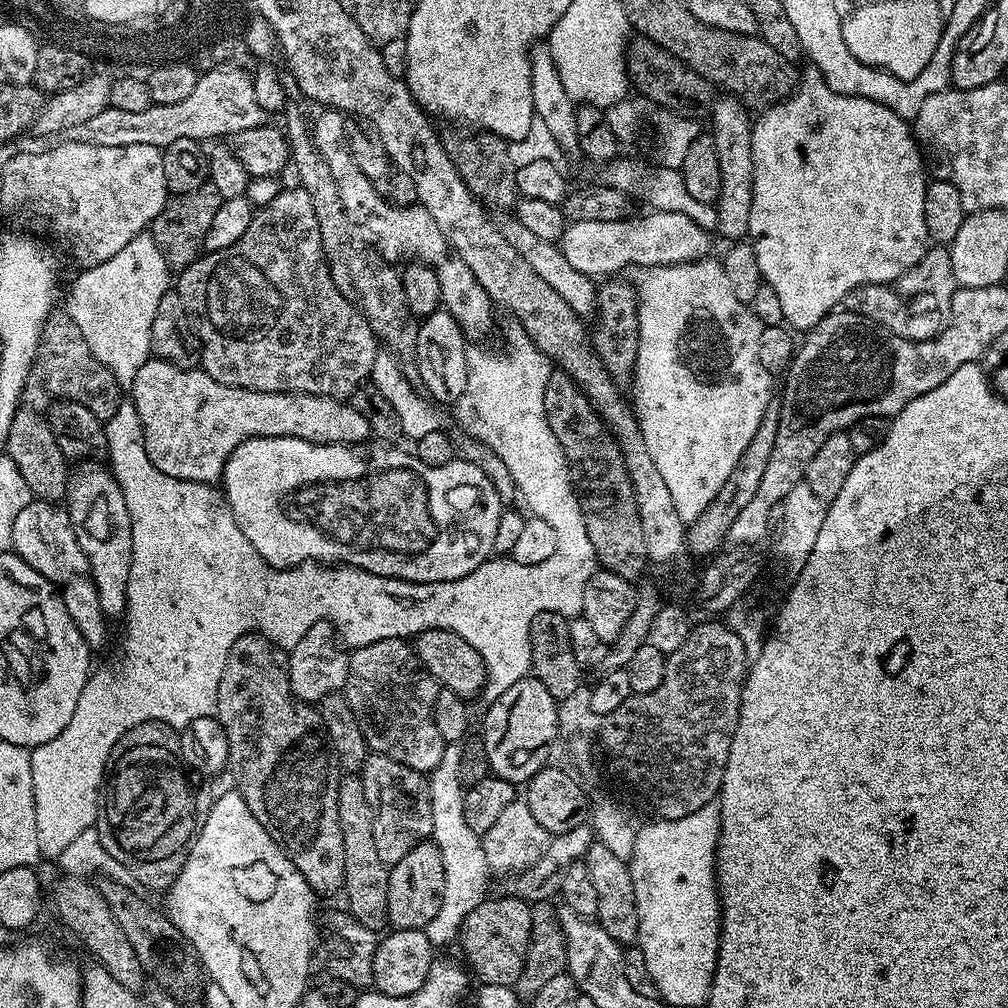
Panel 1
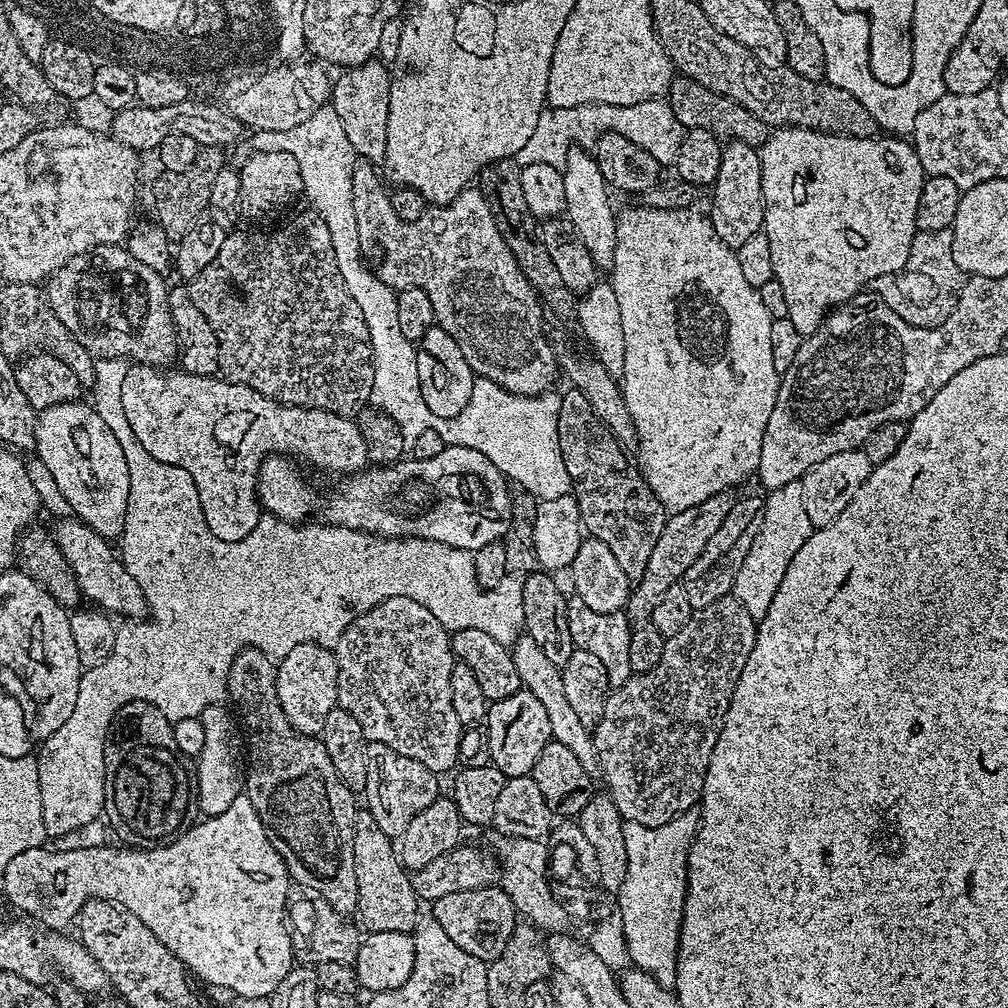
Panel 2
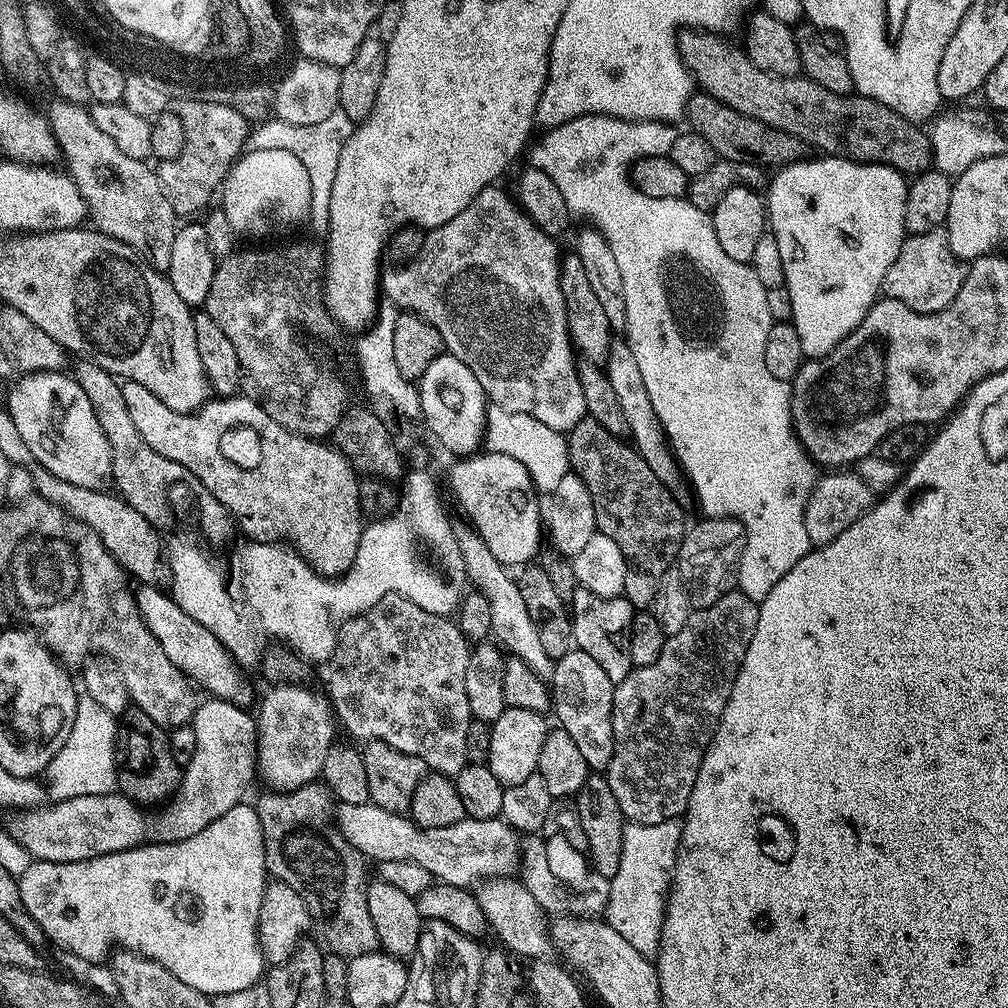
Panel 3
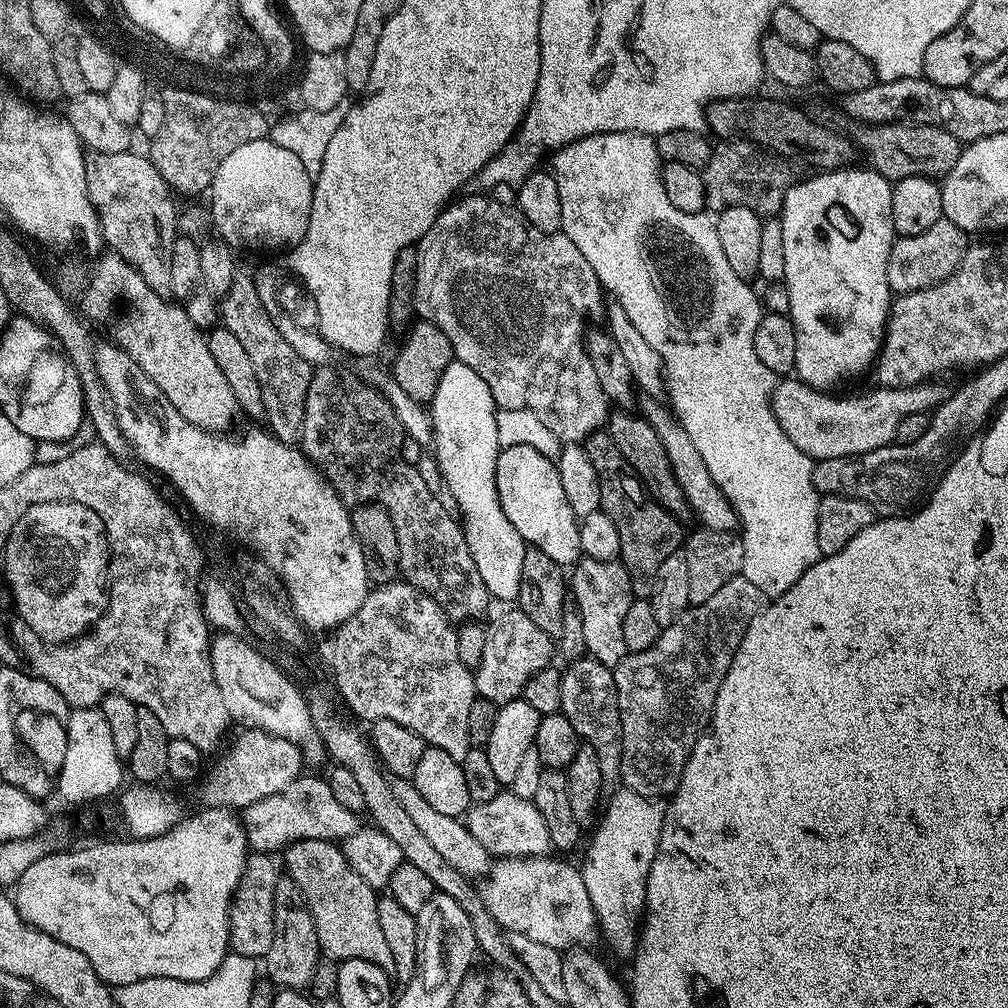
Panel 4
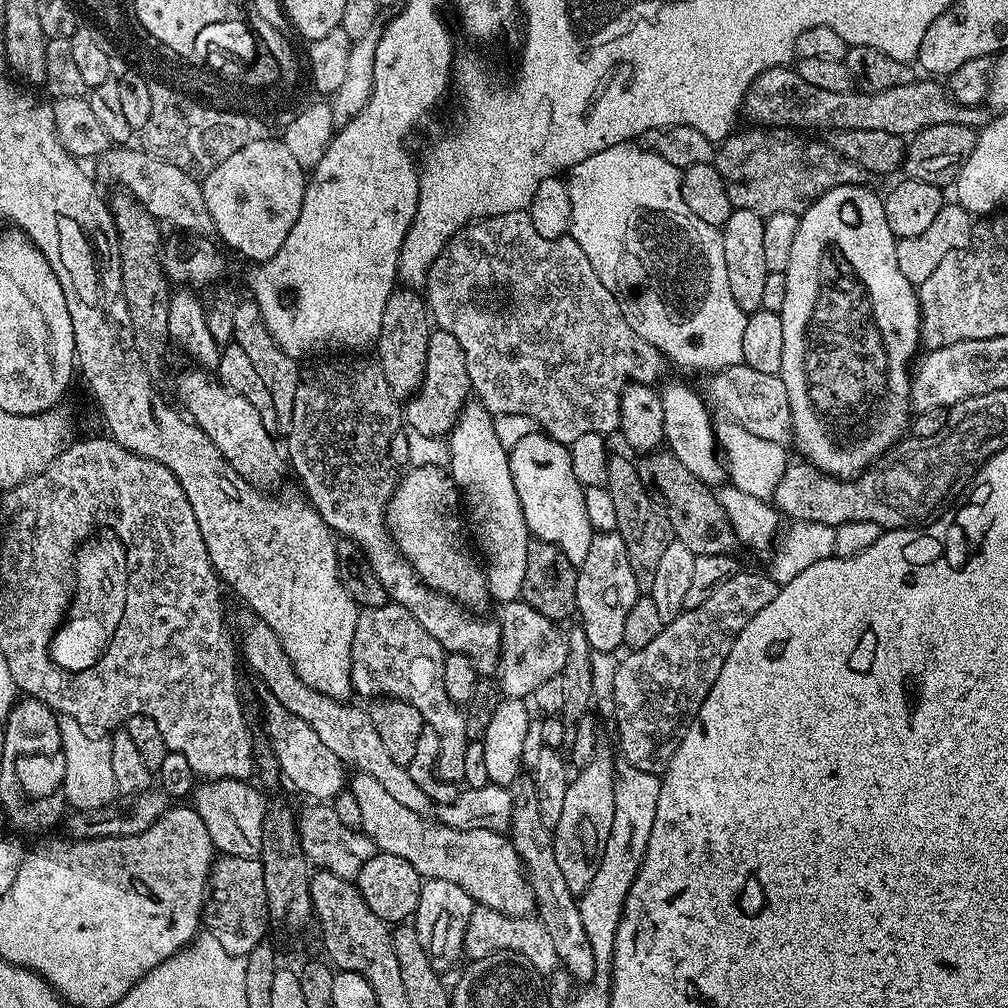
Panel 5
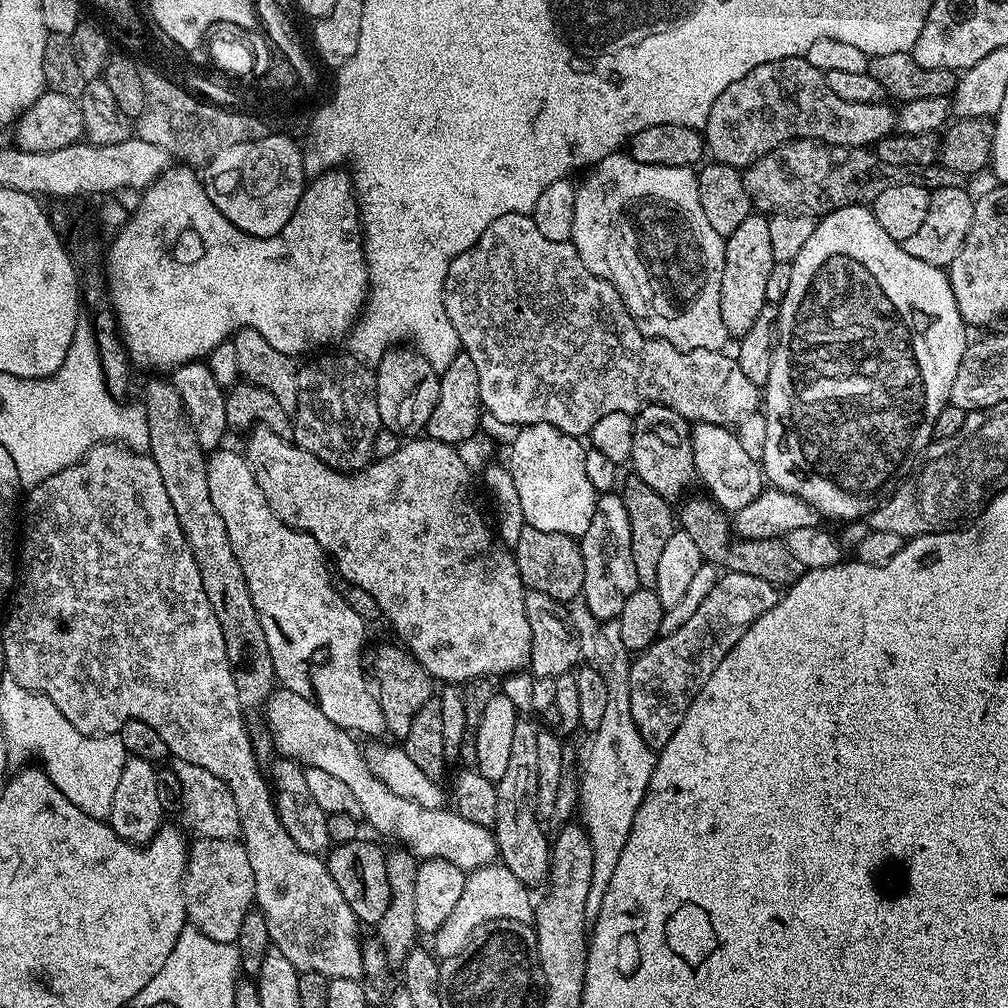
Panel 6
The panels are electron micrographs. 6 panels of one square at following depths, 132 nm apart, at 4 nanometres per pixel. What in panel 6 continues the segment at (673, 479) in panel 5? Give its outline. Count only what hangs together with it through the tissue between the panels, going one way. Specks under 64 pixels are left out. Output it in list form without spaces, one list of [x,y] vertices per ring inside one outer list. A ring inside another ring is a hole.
[[[707,495],[696,496],[693,500],[685,499],[684,505],[678,508],[678,524],[683,532],[690,534],[690,539],[697,544],[698,550],[707,563],[715,565],[724,572],[738,574],[754,574],[758,578],[766,578],[766,582],[777,586],[791,586],[800,581],[805,568],[794,553],[790,551],[783,539],[745,540],[737,538],[732,531],[729,513],[720,508]]]

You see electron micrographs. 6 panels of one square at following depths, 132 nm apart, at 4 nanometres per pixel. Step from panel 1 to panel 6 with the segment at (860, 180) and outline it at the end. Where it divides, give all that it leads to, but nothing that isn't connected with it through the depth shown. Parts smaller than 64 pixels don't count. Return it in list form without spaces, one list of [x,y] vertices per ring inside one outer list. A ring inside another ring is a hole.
[[[862,204],[848,205],[828,215],[821,215],[817,219],[814,234],[806,238],[806,246],[798,250],[791,266],[790,290],[786,290],[786,298],[782,298],[779,304],[780,337],[774,350],[774,363],[770,366],[770,378],[762,386],[763,475],[771,487],[781,488],[783,492],[802,498],[802,502],[816,509],[821,517],[856,520],[860,516],[861,519],[867,517],[889,495],[892,476],[898,475],[915,456],[917,459],[932,443],[934,422],[950,403],[950,393],[958,378],[958,366],[962,364],[962,358],[970,343],[970,328],[964,323],[954,302],[954,292],[948,281],[947,271],[938,266],[930,266],[930,262],[914,258],[914,254],[906,254],[903,243],[890,238],[890,234],[886,234],[886,230],[878,226],[878,218],[874,218],[871,207]]]

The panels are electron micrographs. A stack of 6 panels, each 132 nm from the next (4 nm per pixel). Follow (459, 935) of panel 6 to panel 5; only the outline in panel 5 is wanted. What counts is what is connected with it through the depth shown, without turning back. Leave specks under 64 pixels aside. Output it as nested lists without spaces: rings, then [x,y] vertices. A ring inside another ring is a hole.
[[[480,906],[473,911],[466,938],[464,939],[464,956],[469,961],[481,960],[495,952],[517,952],[522,954],[534,966],[534,970],[541,976],[548,978],[561,967],[558,950],[554,950],[554,942],[546,926],[532,914],[526,916],[508,916],[493,908]]]

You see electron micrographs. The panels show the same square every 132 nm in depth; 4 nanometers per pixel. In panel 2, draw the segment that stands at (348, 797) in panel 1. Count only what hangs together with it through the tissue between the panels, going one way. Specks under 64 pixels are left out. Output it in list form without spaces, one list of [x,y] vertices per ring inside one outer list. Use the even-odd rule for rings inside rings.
[[[367,810],[356,813],[354,826],[354,878],[358,881],[356,912],[369,933],[411,934],[416,931],[418,897],[412,888],[409,873],[400,862],[393,839],[382,834]]]

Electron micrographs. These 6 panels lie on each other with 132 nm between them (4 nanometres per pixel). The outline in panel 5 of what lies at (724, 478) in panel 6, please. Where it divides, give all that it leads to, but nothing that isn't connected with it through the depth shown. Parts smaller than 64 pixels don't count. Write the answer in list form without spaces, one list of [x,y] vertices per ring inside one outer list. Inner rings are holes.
[[[676,380],[661,387],[663,432],[667,449],[678,458],[690,474],[709,486],[719,485],[726,474],[726,468],[720,457],[716,442],[715,423],[706,408],[705,399],[701,398],[688,386]]]

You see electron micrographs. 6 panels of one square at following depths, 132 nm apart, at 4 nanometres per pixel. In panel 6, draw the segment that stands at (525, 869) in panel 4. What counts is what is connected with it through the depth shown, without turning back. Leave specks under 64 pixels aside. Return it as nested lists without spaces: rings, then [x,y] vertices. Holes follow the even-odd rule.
[[[280,686],[268,697],[262,715],[265,716],[263,719],[268,731],[272,733],[275,751],[281,757],[301,762],[310,768],[326,770],[326,774],[334,774],[334,778],[346,782],[346,786],[354,790],[360,816],[366,824],[368,819],[377,837],[389,836],[397,840],[400,843],[397,845],[403,846],[420,860],[442,858],[465,870],[482,868],[497,859],[496,838],[489,829],[462,818],[459,811],[448,812],[447,807],[426,810],[426,806],[418,806],[418,802],[402,798],[402,794],[394,794],[386,782],[374,778],[364,757],[364,748],[356,745],[357,737],[347,728],[339,728],[330,722],[315,700],[307,700],[302,698],[302,694],[294,694],[289,688]]]

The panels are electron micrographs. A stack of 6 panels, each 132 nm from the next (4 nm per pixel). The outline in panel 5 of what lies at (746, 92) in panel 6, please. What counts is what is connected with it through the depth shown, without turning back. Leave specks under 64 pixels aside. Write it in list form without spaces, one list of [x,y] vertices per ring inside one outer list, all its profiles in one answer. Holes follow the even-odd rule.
[[[777,66],[758,74],[742,98],[742,112],[753,120],[753,125],[765,129],[886,130],[886,134],[905,138],[939,124],[957,124],[979,130],[986,127],[990,119],[987,107],[960,104],[943,83],[932,78],[918,78],[906,86],[890,86],[890,90],[877,92],[835,92],[810,86],[810,82],[804,82],[792,66]]]

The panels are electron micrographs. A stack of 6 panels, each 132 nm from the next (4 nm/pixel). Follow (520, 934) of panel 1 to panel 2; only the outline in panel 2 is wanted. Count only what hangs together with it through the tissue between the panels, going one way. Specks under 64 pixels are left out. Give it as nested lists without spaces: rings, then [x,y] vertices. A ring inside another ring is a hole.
[[[489,886],[474,892],[446,894],[446,898],[431,901],[431,919],[446,930],[451,941],[466,954],[483,962],[496,960],[506,950],[506,942],[514,934],[518,913],[510,896],[499,886]]]

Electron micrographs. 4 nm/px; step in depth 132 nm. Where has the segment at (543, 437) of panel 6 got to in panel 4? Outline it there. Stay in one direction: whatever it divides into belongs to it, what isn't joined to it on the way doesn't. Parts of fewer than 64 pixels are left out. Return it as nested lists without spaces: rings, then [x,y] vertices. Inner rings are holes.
[[[530,446],[501,448],[497,458],[496,480],[501,510],[524,543],[542,550],[542,554],[554,558],[556,564],[575,565],[582,556],[579,546],[580,520],[566,502],[555,463]]]

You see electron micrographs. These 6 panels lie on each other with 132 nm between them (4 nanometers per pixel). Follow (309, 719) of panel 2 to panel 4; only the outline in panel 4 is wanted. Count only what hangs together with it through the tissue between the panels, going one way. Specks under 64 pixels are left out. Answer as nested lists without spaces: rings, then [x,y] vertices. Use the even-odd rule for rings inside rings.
[[[246,728],[241,736],[232,744],[232,749],[212,768],[212,773],[204,780],[200,788],[200,804],[205,808],[230,808],[243,810],[254,806],[254,802],[262,802],[262,798],[270,798],[270,794],[278,794],[290,786],[302,774],[302,753],[294,742],[286,738],[278,738],[274,734],[266,734],[257,728]]]

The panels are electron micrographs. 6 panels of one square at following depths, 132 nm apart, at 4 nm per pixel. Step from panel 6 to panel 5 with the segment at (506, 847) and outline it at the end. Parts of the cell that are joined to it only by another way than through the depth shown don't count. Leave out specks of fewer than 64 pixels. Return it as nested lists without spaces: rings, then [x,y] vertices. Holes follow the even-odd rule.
[[[528,774],[521,775],[514,785],[510,839],[521,864],[524,865],[524,874],[528,877],[532,897],[536,900],[535,915],[542,922],[542,926],[546,926],[550,939],[554,942],[554,950],[558,950],[563,969],[573,981],[588,982],[596,972],[594,954],[590,951],[586,930],[582,930],[582,914],[577,897],[572,895],[570,886],[566,886],[562,870],[558,870],[558,861],[554,859],[552,833],[553,829],[542,822],[539,814],[539,798],[533,777]]]

